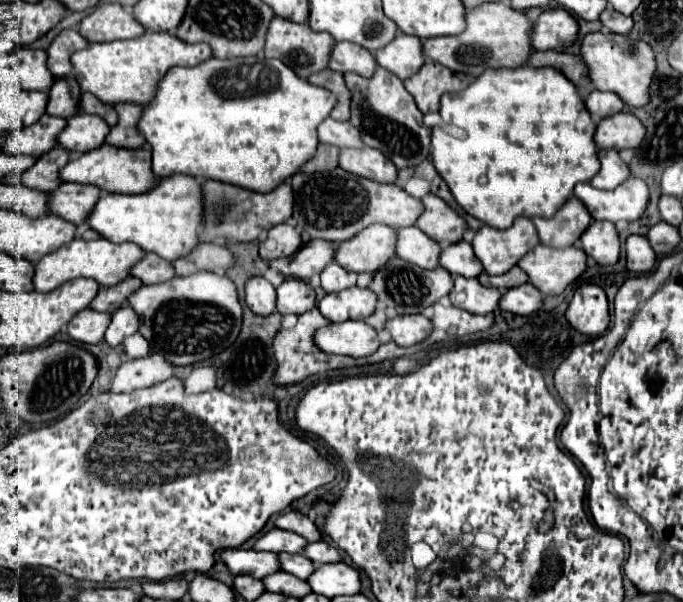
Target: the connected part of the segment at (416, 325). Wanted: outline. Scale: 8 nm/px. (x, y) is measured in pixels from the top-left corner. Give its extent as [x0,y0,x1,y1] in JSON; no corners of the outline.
[385,314,431,346]

